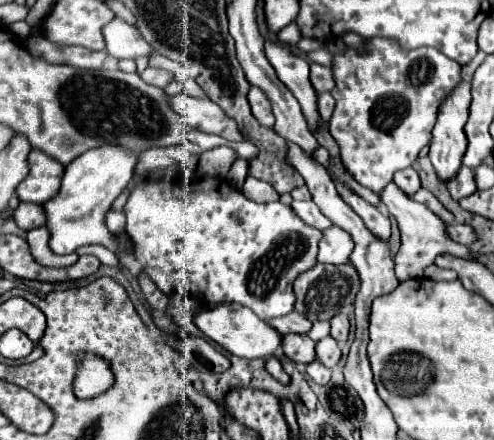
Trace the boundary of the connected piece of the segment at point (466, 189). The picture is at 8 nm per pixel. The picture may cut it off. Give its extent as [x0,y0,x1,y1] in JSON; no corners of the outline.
[447,167,477,201]

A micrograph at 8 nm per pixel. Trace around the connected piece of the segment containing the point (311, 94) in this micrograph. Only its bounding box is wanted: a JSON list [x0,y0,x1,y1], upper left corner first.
[265,39,325,133]

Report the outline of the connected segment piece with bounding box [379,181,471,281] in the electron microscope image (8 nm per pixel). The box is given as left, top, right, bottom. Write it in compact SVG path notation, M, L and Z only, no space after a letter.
M393 181L387 183L387 187L383 187L379 197L381 197L381 203L387 207L389 215L397 219L399 229L401 229L401 249L395 255L395 275L399 281L423 277L423 269L431 265L439 253L451 253L463 259L471 259L465 245L459 245L447 239L445 223L435 213L431 213L427 207L423 207L423 203L417 203L411 197L407 197L403 191L399 191L399 187L395 187Z

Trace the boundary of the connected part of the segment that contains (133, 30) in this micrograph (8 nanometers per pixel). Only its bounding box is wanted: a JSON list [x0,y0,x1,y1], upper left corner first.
[103,17,151,59]

